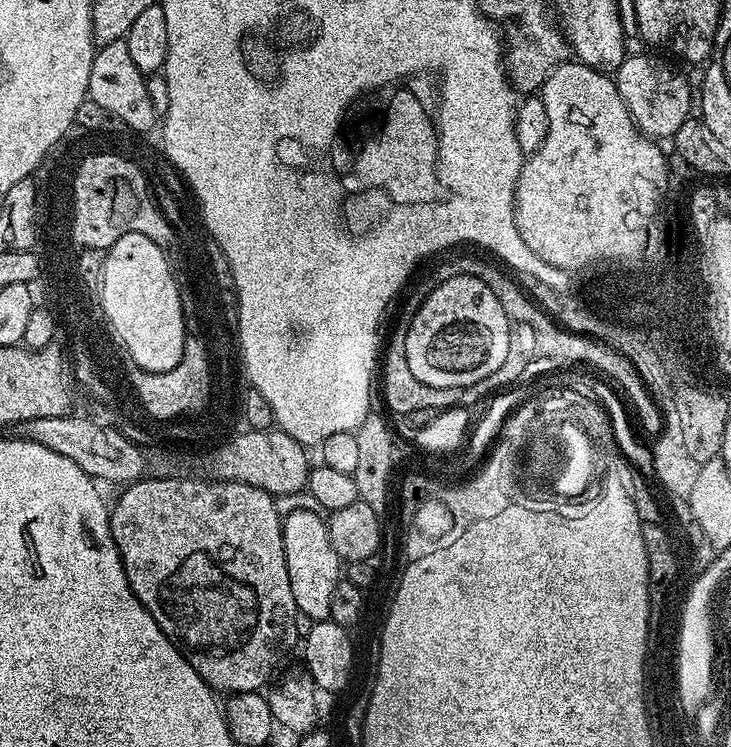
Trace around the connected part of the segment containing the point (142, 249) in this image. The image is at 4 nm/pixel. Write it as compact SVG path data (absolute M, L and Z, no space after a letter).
M122 234L122 238L118 238L118 242L114 242L108 247L105 254L105 262L101 266L100 274L100 294L101 306L103 308L103 319L108 319L108 324L112 327L112 332L117 336L119 343L126 350L130 350L128 358L132 364L136 363L135 367L141 372L165 372L166 370L174 370L174 366L178 366L178 362L182 358L182 350L184 349L184 324L182 305L180 304L180 287L176 284L173 276L173 265L168 265L169 257L166 255L163 247L153 237L146 234Z

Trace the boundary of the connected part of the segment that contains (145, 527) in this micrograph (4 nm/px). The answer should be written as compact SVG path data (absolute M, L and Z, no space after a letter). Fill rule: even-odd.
M169 475L167 478L141 478L135 483L129 483L124 493L116 500L116 505L113 503L110 508L110 519L112 522L112 537L116 543L118 554L122 558L122 566L126 578L130 582L130 586L134 590L134 594L138 598L140 605L147 610L154 618L154 622L158 622L158 626L166 634L166 638L170 638L170 642L177 650L184 655L186 662L190 662L190 666L194 666L194 670L198 670L198 674L205 682L208 683L209 688L217 694L235 694L238 692L260 692L263 689L263 684L267 682L272 676L272 671L280 664L280 659L291 650L292 647L297 647L298 637L296 635L296 617L298 615L296 610L296 603L294 602L294 590L290 590L290 574L286 570L286 558L284 557L284 526L282 523L282 512L276 509L277 501L274 496L266 490L259 489L258 486L240 484L238 481L218 480L213 478L185 478L180 475Z

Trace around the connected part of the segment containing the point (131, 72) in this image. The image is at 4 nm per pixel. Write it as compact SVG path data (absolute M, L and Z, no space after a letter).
M125 39L97 47L96 57L90 66L87 99L102 106L102 110L108 111L112 119L119 120L125 129L148 132L155 124L157 127L158 117L150 104L150 98L147 97L146 76L130 58Z

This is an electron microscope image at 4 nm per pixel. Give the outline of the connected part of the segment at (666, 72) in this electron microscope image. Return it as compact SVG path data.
M632 54L625 55L622 63L614 70L614 79L616 81L616 85L618 86L618 94L622 94L622 102L626 102L626 110L630 110L630 118L636 124L636 128L642 133L643 136L647 136L657 142L663 141L663 136L668 136L668 138L675 137L676 131L678 130L678 126L682 126L682 122L686 122L694 112L694 88L692 92L692 88L688 85L688 80L683 76L680 72L675 72L674 69L671 68L670 65L667 64L669 61L667 59L661 58L656 54L648 54L652 56L632 56Z

